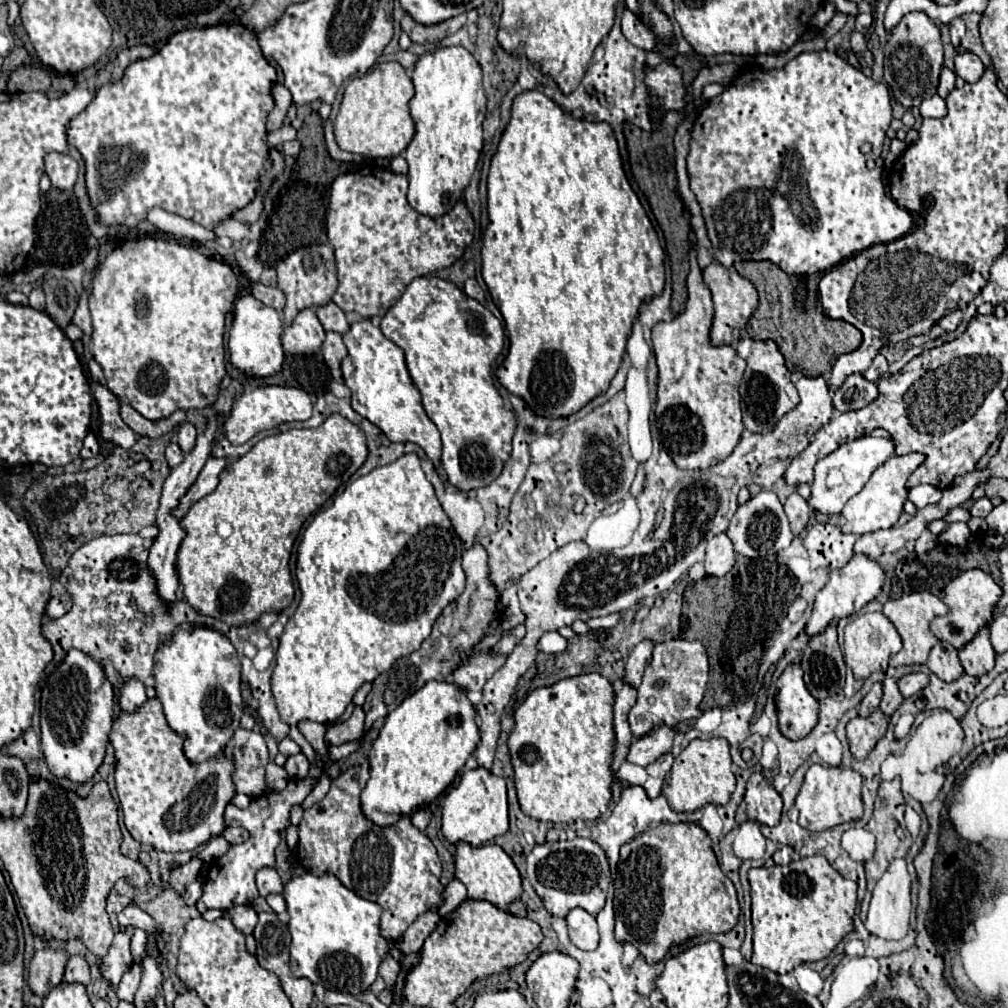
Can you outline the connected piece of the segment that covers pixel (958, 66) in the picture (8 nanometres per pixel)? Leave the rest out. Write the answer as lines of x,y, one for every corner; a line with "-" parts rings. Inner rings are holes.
963,51
955,57
955,73
965,81
965,83
975,83
977,79
981,79
985,71
985,65
981,63
981,59
975,53

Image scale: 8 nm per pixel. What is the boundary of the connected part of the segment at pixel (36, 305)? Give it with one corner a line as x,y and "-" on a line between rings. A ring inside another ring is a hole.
41,285
33,287
33,291
29,293
29,305
31,305
33,309
39,309
39,311
45,309
45,295
43,295

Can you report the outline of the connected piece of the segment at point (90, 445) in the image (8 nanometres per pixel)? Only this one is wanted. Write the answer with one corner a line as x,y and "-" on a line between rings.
89,431
89,435
85,437
85,443
83,443
83,449
81,449
81,457
83,459
89,459
89,457
95,457
99,453
99,443
97,443
97,437
93,431

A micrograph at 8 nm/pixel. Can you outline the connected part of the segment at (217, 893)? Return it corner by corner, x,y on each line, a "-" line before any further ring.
317,755
317,765
311,765
309,775
305,779
293,779
283,791
271,791
269,797
257,797
251,801
247,809
237,809
233,803
225,809
225,825
227,827
245,827
249,831
249,839
241,845
231,845
229,851
211,863
209,873
203,881
203,895
195,903
195,907
203,913
207,909
221,909
227,911
233,905
251,905
257,899
255,887
255,873
263,867
275,867
275,847
281,841
281,829
291,825
289,811
295,803
303,803
303,799
311,793
317,785
321,775
321,757

